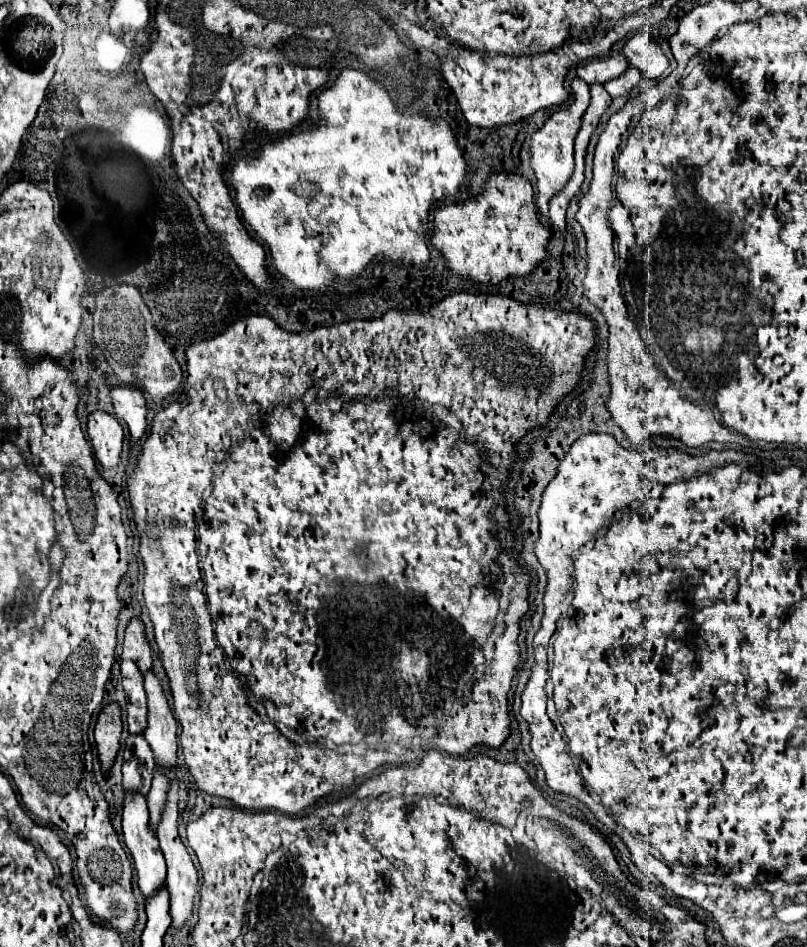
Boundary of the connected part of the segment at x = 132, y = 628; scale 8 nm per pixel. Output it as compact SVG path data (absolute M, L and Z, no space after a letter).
M131 618L129 626L125 630L121 658L129 658L129 660L137 662L141 672L151 668L151 646L145 636L145 624L141 622L141 618Z

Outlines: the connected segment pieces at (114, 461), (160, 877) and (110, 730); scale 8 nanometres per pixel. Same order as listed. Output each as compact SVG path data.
M93 410L87 416L87 436L91 438L93 452L103 468L115 468L119 464L123 428L111 414Z
M127 792L123 796L123 834L125 844L133 854L135 870L137 870L137 884L145 898L149 898L155 890L159 890L165 884L165 858L159 848L157 834L153 834L153 828L149 826L149 810L147 810L147 798L137 792Z
M109 702L99 712L95 726L95 740L97 740L99 760L107 770L117 756L119 740L121 740L121 706L117 702Z

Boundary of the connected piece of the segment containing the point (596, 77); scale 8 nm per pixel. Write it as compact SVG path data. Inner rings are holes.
M615 54L611 58L605 58L605 60L591 60L591 62L585 62L577 68L577 76L581 80L585 80L587 84L593 84L593 82L607 82L607 80L613 80L617 76L621 76L625 70L629 68L629 62L623 54Z

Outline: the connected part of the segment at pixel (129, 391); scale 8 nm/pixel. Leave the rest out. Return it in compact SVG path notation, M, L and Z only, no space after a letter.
M117 386L111 390L111 400L119 420L125 420L131 432L131 444L137 444L147 430L147 406L141 390L131 386Z

